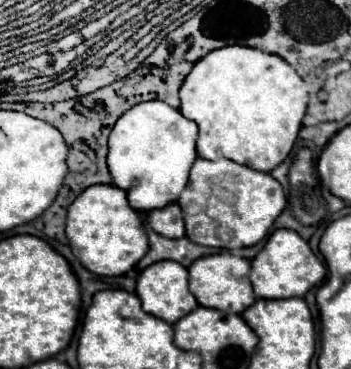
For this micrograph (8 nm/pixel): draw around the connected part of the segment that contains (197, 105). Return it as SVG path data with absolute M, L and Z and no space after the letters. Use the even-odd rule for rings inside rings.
M226 46L206 54L198 60L192 72L186 76L180 88L180 112L198 124L198 156L206 160L228 158L238 164L250 166L260 172L272 172L290 154L298 130L302 128L302 118L308 106L308 92L304 80L298 78L294 68L274 54L262 50L250 50L246 46Z

